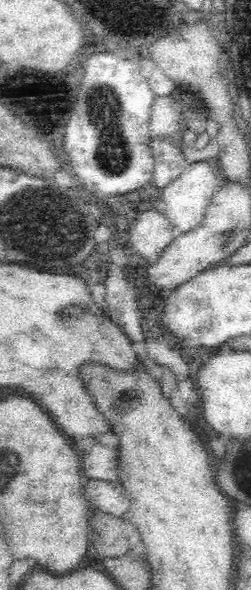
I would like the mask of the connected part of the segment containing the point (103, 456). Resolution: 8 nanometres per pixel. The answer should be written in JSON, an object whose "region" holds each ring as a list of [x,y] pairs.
{"region":[[[96,443],[89,453],[79,453],[81,455],[81,469],[85,475],[83,477],[116,481],[118,479],[118,469],[115,457],[115,449],[107,445]]]}

